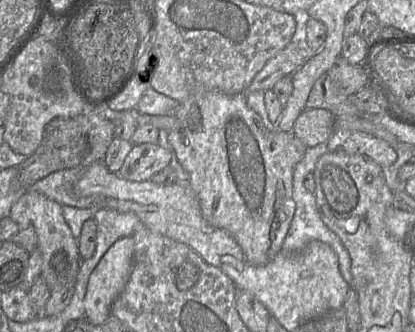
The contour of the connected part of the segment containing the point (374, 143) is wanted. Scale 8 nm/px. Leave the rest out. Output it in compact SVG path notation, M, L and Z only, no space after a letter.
M335 129L326 144L329 152L365 155L382 168L391 166L397 160L397 153L390 144L359 131Z

